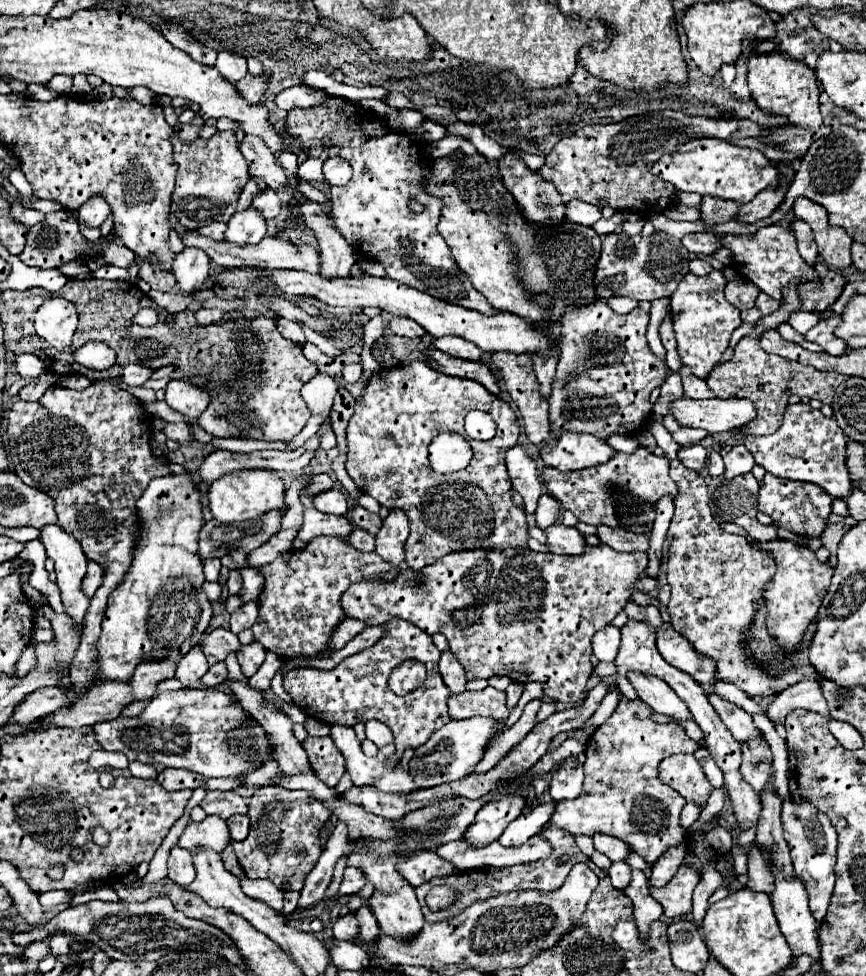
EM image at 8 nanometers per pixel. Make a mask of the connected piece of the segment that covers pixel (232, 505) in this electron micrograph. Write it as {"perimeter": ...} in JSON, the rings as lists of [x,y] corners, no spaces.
{"perimeter":[[[249,469],[249,471],[231,471],[211,483],[209,491],[209,509],[219,523],[239,523],[255,519],[273,507],[285,509],[285,487],[275,471],[267,469]]]}

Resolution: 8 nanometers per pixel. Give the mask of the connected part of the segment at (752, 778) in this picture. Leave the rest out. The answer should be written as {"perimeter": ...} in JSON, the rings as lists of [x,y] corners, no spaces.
{"perimeter":[[[749,741],[741,745],[743,749],[743,763],[741,775],[755,791],[763,791],[765,783],[771,777],[771,749],[767,741]]]}

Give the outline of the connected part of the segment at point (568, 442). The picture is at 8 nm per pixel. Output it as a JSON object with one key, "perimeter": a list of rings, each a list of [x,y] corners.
{"perimeter":[[[567,433],[559,437],[559,443],[555,447],[545,447],[541,451],[541,459],[545,461],[545,465],[567,473],[603,465],[615,453],[617,451],[613,447],[609,447],[603,439],[595,435]]]}

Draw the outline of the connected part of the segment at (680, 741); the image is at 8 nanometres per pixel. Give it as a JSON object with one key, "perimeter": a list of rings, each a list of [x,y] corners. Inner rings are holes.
{"perimeter":[[[627,697],[619,699],[619,705],[615,713],[603,723],[589,739],[587,743],[587,761],[583,765],[585,769],[585,785],[579,797],[571,801],[559,801],[555,805],[555,813],[547,825],[557,825],[563,827],[565,831],[573,835],[595,835],[595,833],[605,833],[613,835],[621,841],[625,841],[635,853],[639,853],[649,865],[653,865],[667,849],[677,847],[677,845],[689,845],[689,833],[687,829],[681,827],[679,815],[685,805],[685,799],[665,785],[659,779],[659,763],[673,755],[673,753],[695,753],[699,745],[687,737],[681,725],[677,723],[655,723],[651,719],[651,709],[647,703],[641,699],[629,701]]]}

